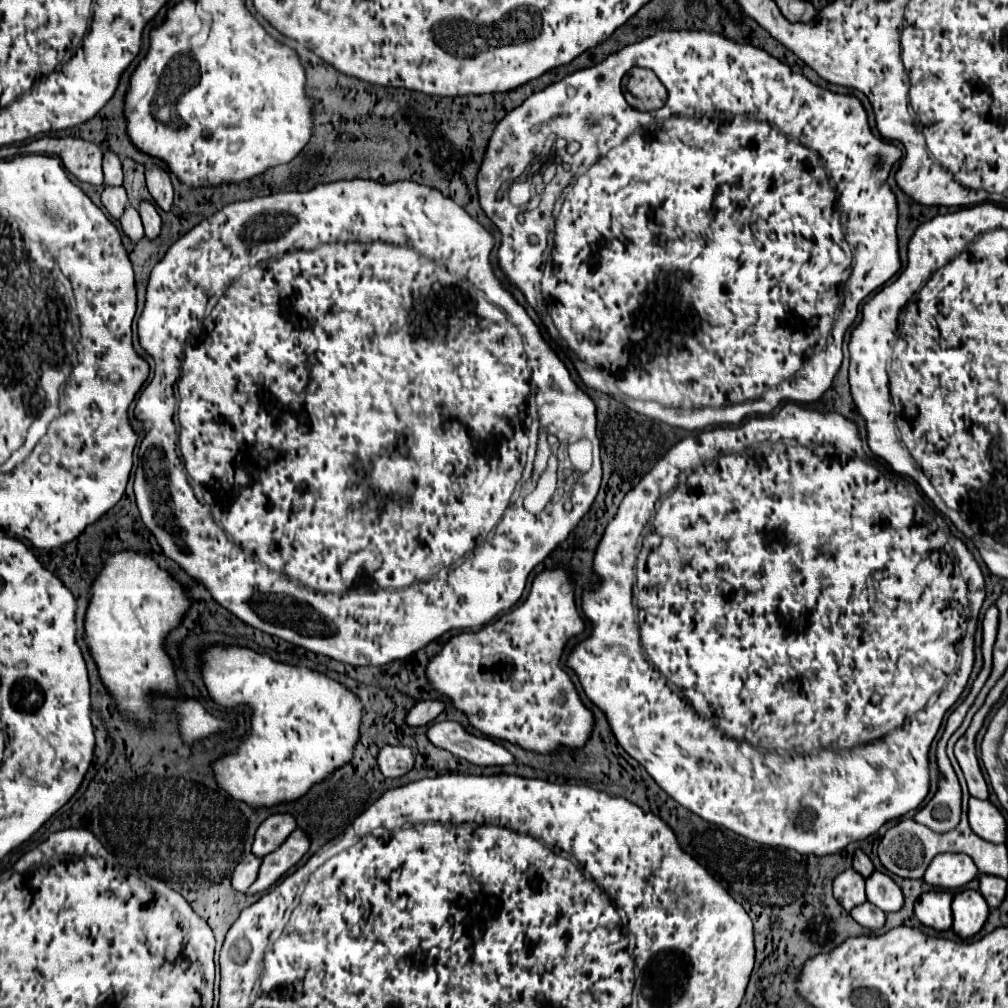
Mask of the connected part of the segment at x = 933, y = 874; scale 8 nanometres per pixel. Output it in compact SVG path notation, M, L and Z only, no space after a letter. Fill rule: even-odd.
M946 852L936 856L936 860L932 860L932 864L924 874L924 880L930 886L938 888L962 888L976 876L978 868L970 856Z

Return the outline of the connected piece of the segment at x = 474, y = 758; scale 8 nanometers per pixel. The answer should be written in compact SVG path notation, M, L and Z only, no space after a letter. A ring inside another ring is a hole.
M458 722L432 724L426 732L426 738L430 744L436 744L436 748L448 750L456 758L468 760L476 766L506 766L514 762L512 754L498 742L486 736L468 734Z

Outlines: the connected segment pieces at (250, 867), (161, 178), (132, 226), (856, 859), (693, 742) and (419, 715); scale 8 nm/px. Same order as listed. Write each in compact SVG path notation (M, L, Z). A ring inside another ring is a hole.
M248 854L234 870L232 874L232 886L238 890L238 892L246 892L252 882L256 880L256 874L260 870L260 864L262 864L262 858L260 856L254 856L254 854Z
M160 166L146 170L146 184L156 206L160 206L162 210L168 210L172 206L172 182L168 172Z
M126 204L124 208L124 216L120 218L120 224L122 224L122 230L132 238L132 240L140 240L144 236L144 226L142 226L142 220L140 220L140 214L134 206Z
M856 850L856 852L854 852L854 856L852 856L852 868L854 868L856 872L860 872L862 876L872 874L872 870L874 870L872 860L870 860L862 850Z
M784 404L780 408L780 412L774 416L752 418L752 420L746 420L738 428L736 426L734 428L730 428L730 426L728 428L712 428L712 430L700 432L698 436L688 436L688 438L680 440L678 444L674 444L666 452L666 456L626 494L626 498L622 500L622 504L618 508L618 514L606 526L604 538L602 538L602 542L596 550L596 556L594 556L594 572L602 578L602 584L594 586L592 592L584 592L584 600L582 600L584 614L592 622L592 634L590 634L590 638L576 644L570 658L568 658L568 666L578 674L586 696L606 712L606 718L608 718L612 732L614 732L616 740L620 742L620 746L632 758L636 758L646 768L646 772L658 782L658 786L662 790L666 790L666 794L672 796L678 804L682 804L684 808L688 808L694 814L698 814L706 822L724 826L724 828L728 828L728 830L732 830L744 838L758 842L758 844L784 846L784 848L792 848L800 854L816 854L816 856L836 854L842 848L846 848L850 842L864 840L866 836L878 832L886 820L900 818L900 816L908 814L926 798L928 784L930 784L928 750L930 750L930 744L932 744L932 740L934 740L934 736L936 736L936 732L944 720L946 710L956 704L956 700L962 694L962 690L968 682L968 676L972 672L974 632L976 632L978 610L980 610L982 600L984 600L984 578L982 578L980 566L976 564L972 554L968 554L968 550L966 550L968 564L962 560L962 572L958 570L956 552L954 552L952 542L950 542L952 534L948 530L946 520L934 510L934 506L930 504L928 498L924 498L918 490L912 492L912 486L906 484L902 478L890 480L874 464L868 464L864 460L852 460L852 458L862 458L850 446L850 444L858 444L858 442L860 442L860 438L858 438L856 424L846 420L844 416L832 414L832 412L820 414L820 412L802 408L798 404ZM634 584L638 586L638 596L636 596L638 606L634 606Z
M428 700L428 702L418 702L414 704L404 718L406 726L426 726L430 724L442 710L444 710L444 702L440 700Z

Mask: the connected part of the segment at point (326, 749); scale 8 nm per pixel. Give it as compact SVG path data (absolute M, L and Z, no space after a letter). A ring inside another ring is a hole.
M212 646L204 652L202 678L210 692L210 698L222 706L250 704L252 706L252 732L238 746L234 754L214 764L214 776L220 788L232 794L236 800L244 800L254 808L274 806L290 802L308 792L316 782L322 782L334 768L350 762L354 744L358 742L362 706L358 698L342 684L326 678L304 666L290 666L272 660L266 654L258 654L250 648L222 648Z

